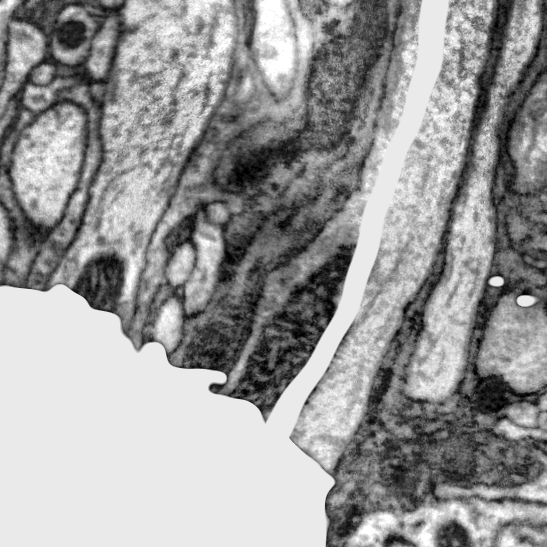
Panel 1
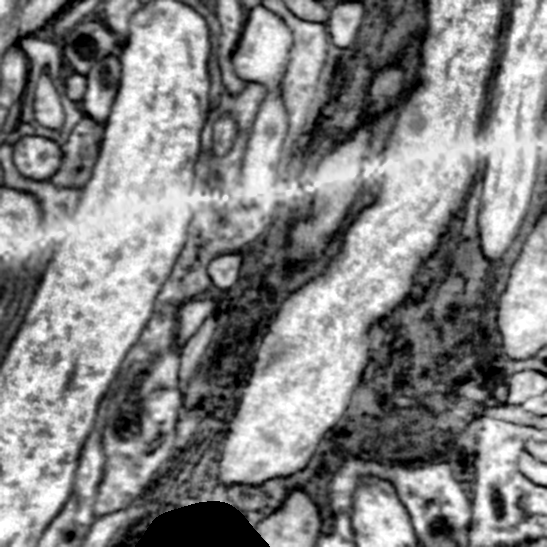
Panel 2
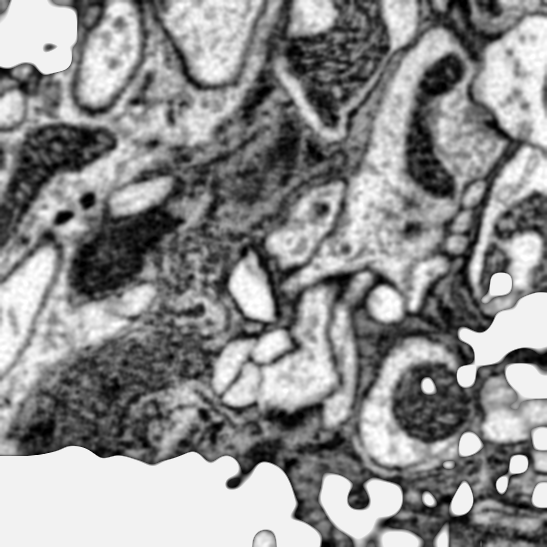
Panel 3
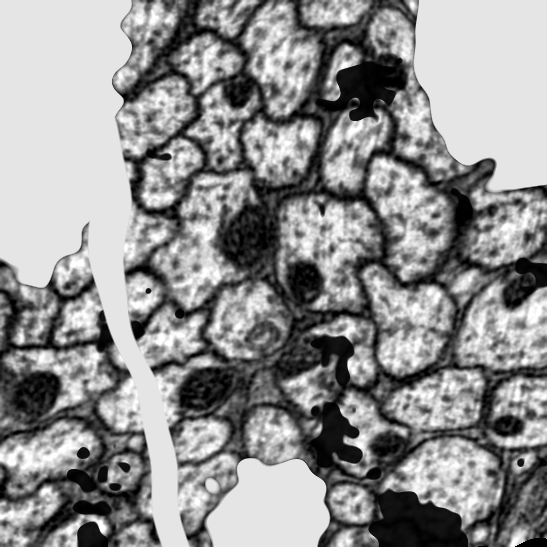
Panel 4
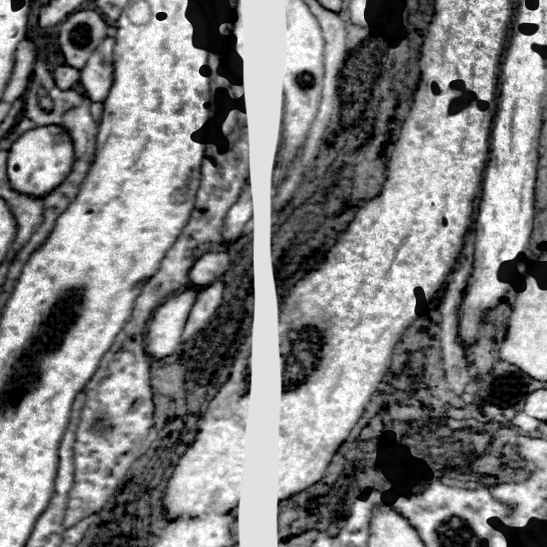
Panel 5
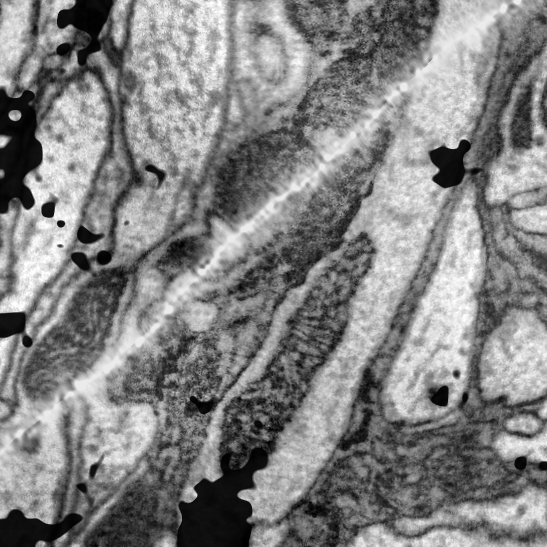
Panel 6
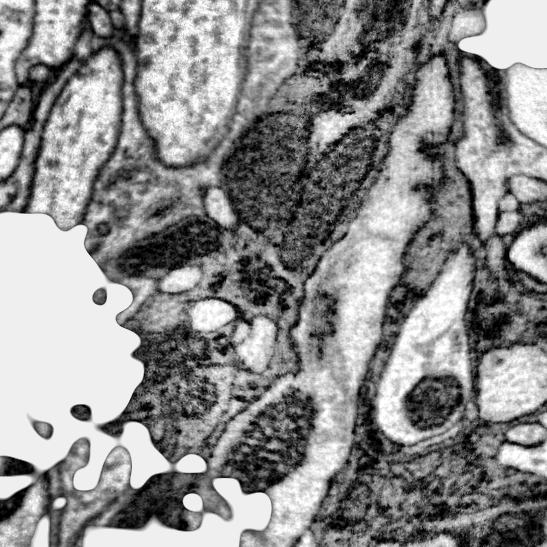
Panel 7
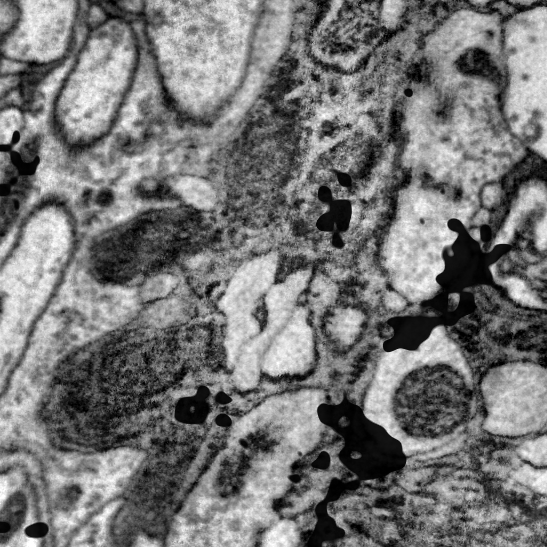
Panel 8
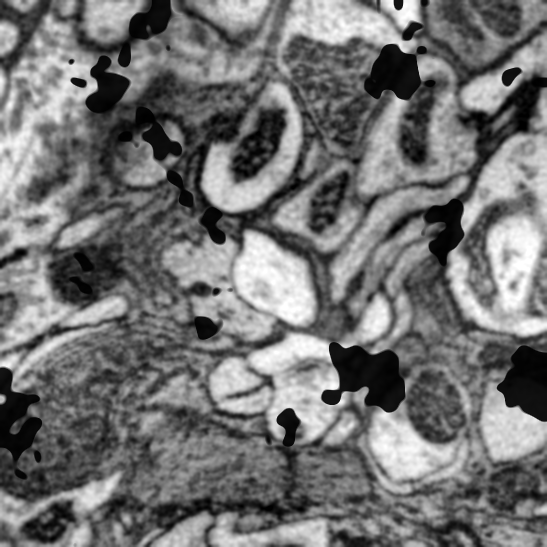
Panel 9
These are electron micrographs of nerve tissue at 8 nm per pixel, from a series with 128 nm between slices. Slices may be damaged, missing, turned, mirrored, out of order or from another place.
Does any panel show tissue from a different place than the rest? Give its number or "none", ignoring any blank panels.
4

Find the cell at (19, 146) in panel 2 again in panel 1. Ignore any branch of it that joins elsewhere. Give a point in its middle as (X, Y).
(48, 163)

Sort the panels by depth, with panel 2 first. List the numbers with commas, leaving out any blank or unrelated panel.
2, 5, 1, 6, 7, 8, 3, 9

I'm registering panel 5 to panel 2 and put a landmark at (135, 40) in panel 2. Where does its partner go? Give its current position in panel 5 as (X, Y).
(127, 39)

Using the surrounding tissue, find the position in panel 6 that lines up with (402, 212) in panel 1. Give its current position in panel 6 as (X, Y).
(398, 201)

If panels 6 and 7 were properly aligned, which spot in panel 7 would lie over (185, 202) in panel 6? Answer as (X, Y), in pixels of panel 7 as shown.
(192, 194)

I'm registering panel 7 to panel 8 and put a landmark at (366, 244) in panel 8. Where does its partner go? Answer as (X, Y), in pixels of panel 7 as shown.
(362, 247)

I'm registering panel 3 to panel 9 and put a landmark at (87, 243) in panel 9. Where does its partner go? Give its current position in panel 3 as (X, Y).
(92, 237)

